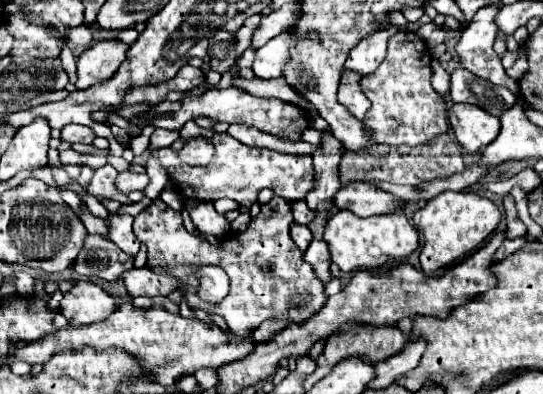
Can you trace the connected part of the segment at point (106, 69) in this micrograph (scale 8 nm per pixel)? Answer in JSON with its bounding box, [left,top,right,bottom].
[77,40,127,90]

